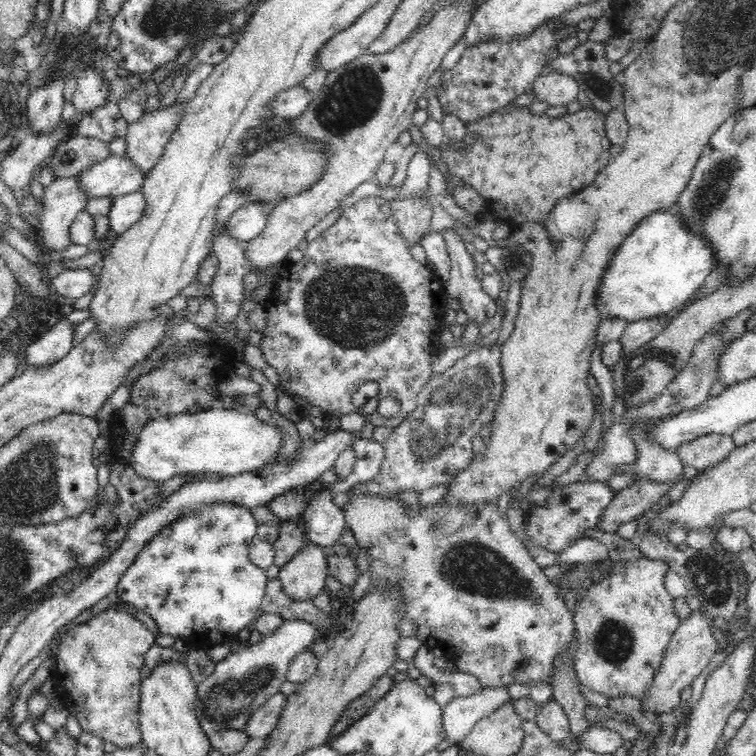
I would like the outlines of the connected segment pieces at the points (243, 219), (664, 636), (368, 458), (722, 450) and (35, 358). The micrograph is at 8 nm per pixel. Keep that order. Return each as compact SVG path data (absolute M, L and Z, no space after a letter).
M250 202L242 206L227 222L226 235L244 244L259 236L267 226L263 207L266 203Z
M646 557L617 560L602 580L586 585L583 599L572 611L577 634L575 670L577 680L584 688L609 699L620 696L644 698L679 626L675 598L664 585L668 570L664 561Z
M371 438L356 439L352 446L355 450L356 462L353 474L350 474L335 485L326 486L332 493L350 490L352 486L373 482L380 472L380 466L384 460L384 447Z
M708 433L684 441L678 450L684 466L693 466L704 471L724 460L735 448L731 435Z
M62 318L50 330L41 334L36 342L22 350L26 354L27 366L30 369L43 367L64 358L73 348L74 327L74 323Z

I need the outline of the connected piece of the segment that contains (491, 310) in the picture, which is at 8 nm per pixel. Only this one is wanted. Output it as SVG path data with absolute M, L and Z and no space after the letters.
M444 230L443 234L451 259L450 278L443 287L448 296L458 298L468 322L475 320L480 325L484 324L496 314L496 302L478 280L472 251L467 250L461 236L454 230Z

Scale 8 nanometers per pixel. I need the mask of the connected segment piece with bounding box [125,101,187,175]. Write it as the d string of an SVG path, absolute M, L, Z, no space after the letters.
M174 102L168 108L148 112L144 118L129 123L126 139L126 154L144 175L152 172L153 166L164 154L187 105Z

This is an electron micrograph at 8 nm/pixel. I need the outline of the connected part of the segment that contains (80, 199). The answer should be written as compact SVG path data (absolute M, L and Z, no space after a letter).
M79 174L56 178L44 189L43 211L37 221L38 241L44 251L66 250L73 244L72 224L88 202L88 195L79 185Z

